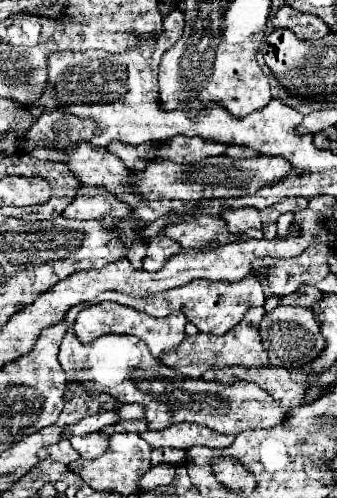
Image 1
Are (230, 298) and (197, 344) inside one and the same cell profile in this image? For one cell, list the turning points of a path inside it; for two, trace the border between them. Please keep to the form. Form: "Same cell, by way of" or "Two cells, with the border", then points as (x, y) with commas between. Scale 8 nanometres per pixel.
Two cells, with the border (199, 332), (223, 335), (242, 320), (242, 317), (249, 308), (264, 306)

